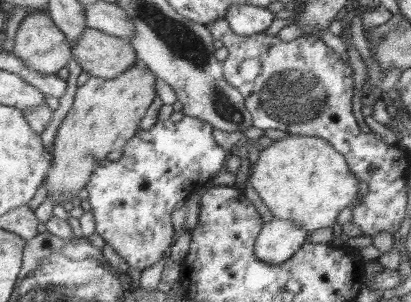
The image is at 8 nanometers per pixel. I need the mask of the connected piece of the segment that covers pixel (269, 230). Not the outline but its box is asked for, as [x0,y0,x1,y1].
[253,218,307,265]

